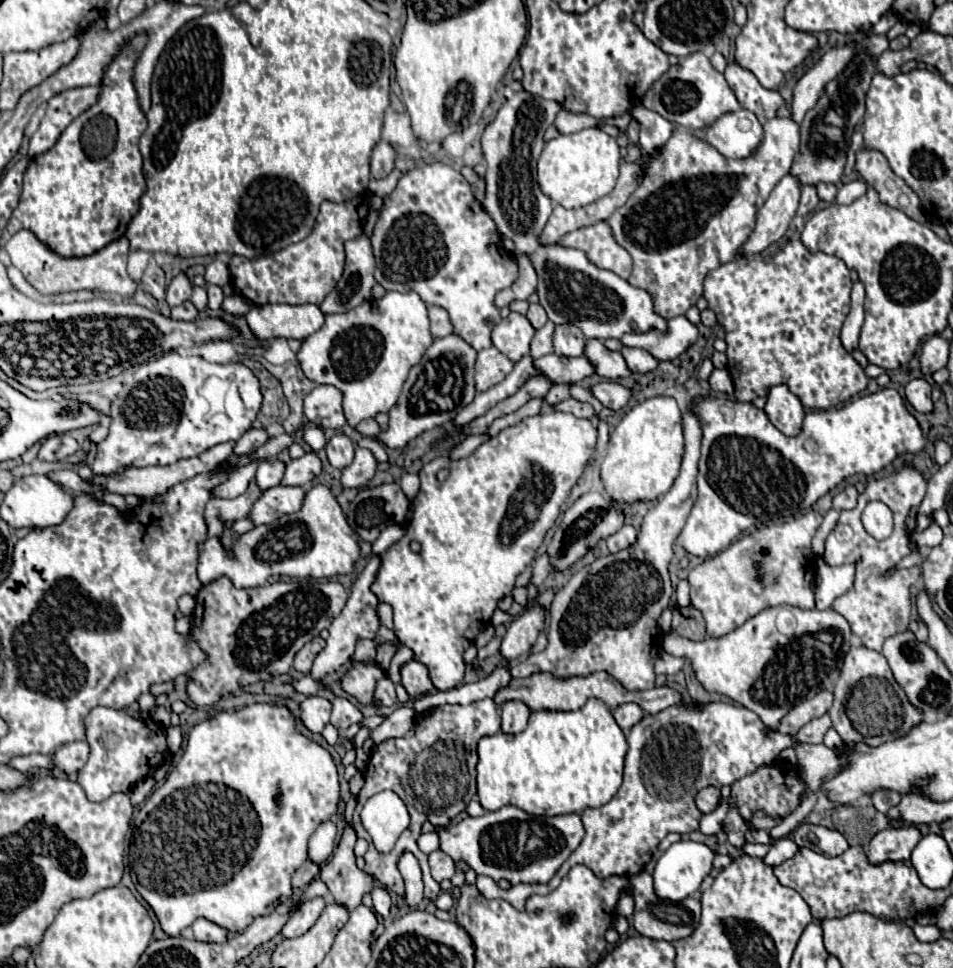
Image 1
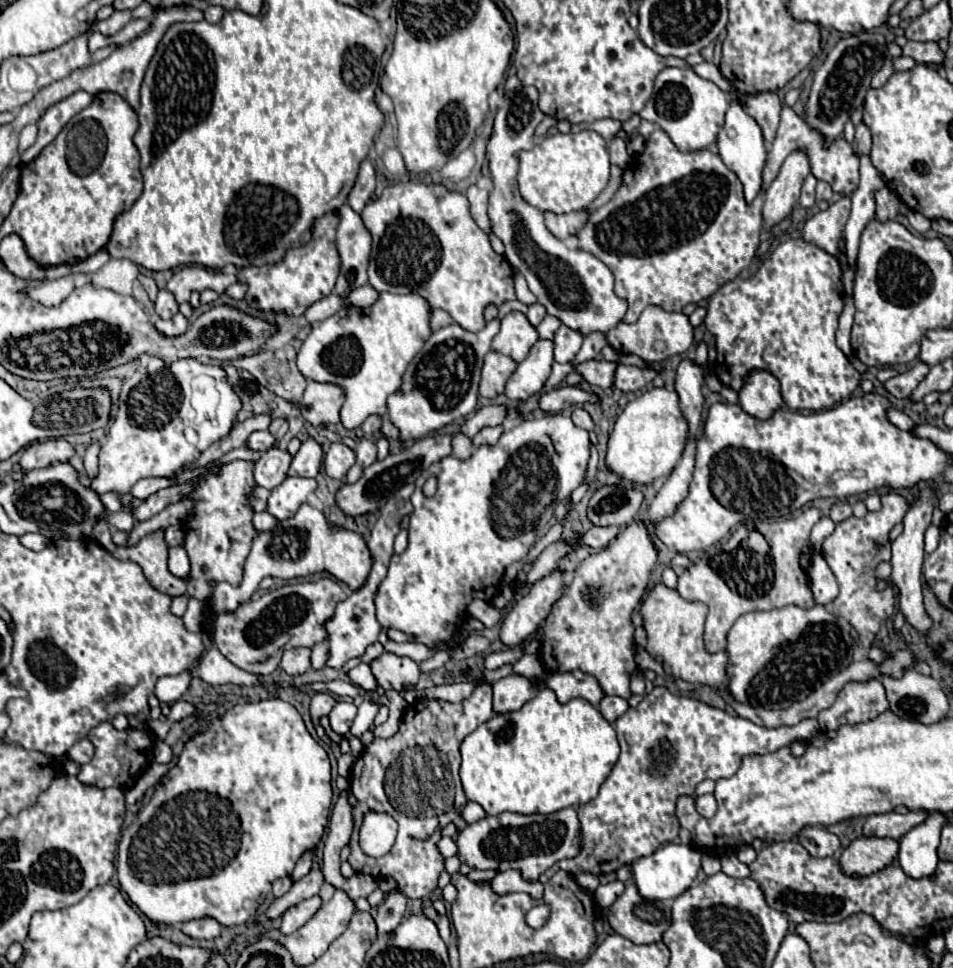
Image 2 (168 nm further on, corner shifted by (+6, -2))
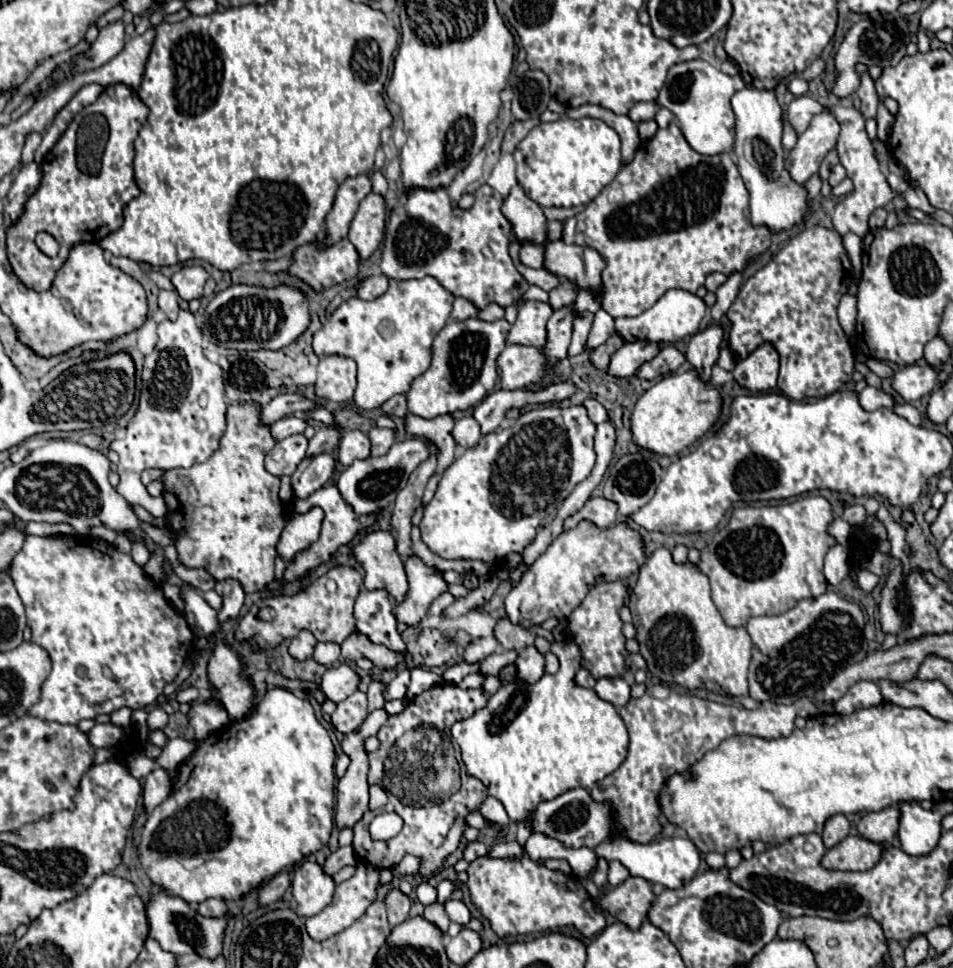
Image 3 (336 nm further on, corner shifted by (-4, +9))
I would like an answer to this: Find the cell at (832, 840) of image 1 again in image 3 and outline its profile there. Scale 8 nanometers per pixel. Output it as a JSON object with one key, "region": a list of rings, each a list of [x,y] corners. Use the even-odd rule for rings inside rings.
{"region":[[[843,814],[831,816],[825,824],[825,830],[821,834],[823,838],[823,846],[825,848],[833,848],[835,844],[839,844],[845,836],[849,834],[849,820]]]}

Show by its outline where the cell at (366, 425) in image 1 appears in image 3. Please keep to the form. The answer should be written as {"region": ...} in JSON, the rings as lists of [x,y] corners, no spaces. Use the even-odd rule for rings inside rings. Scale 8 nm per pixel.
{"region":[[[399,394],[399,396],[393,396],[391,400],[387,400],[383,406],[383,412],[387,414],[387,416],[405,416],[407,414],[407,398],[403,396],[403,394]]]}

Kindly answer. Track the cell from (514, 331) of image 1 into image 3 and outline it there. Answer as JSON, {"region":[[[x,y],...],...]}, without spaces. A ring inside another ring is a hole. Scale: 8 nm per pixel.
{"region":[[[527,300],[521,304],[515,324],[509,330],[507,340],[513,344],[543,348],[547,342],[547,320],[553,314],[553,308],[543,302]]]}

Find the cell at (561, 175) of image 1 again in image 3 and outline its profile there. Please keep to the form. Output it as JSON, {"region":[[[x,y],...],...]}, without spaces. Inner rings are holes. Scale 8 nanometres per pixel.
{"region":[[[561,118],[535,126],[515,148],[517,180],[539,206],[571,208],[589,204],[621,170],[617,132],[597,118]]]}

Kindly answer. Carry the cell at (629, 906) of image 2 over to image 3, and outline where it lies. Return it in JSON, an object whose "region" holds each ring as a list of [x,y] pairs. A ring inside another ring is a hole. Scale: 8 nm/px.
{"region":[[[629,876],[623,884],[603,890],[597,898],[597,906],[609,912],[619,922],[627,924],[631,930],[637,930],[643,922],[647,922],[647,912],[651,908],[655,894],[647,880]]]}

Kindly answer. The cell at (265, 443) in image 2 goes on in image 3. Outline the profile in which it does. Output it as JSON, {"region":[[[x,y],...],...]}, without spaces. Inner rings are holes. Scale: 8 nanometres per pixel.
{"region":[[[287,416],[287,418],[277,420],[275,424],[271,424],[271,436],[275,440],[283,440],[287,436],[301,434],[305,428],[307,428],[307,420],[297,418],[297,416]]]}

